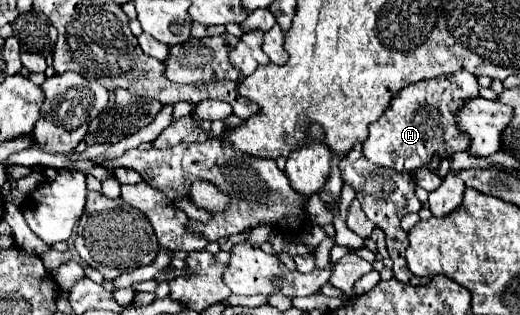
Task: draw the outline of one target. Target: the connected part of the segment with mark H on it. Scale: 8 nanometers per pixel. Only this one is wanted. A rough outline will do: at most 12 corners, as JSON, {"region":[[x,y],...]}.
{"region":[[467,71],[421,79],[369,127],[365,157],[393,171],[467,151],[455,111]]}

